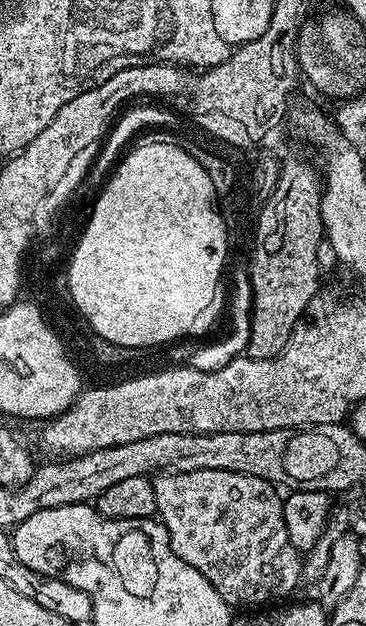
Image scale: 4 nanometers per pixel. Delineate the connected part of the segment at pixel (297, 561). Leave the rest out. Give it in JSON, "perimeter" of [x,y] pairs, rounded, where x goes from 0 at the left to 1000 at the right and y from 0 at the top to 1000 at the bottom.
{"perimeter":[[[557,749],[555,752],[500,756],[445,752],[415,764],[415,772],[418,783],[423,784],[423,804],[429,805],[432,815],[437,815],[443,821],[448,818],[495,819],[497,829],[505,831],[454,831],[448,834],[451,845],[462,850],[467,874],[478,880],[478,887],[489,887],[489,893],[500,893],[500,899],[522,899],[522,906],[533,906],[533,912],[544,912],[544,919],[555,919],[555,925],[566,925],[566,931],[577,931],[577,938],[587,938],[587,944],[598,944],[598,950],[609,950],[609,957],[628,970],[648,970],[648,966],[724,970],[738,963],[765,962],[770,957],[779,957],[765,957],[765,954],[784,952],[820,928],[828,928],[828,890],[803,871],[790,869],[784,842],[779,840],[779,831],[773,829],[773,794],[770,789],[757,789],[765,786],[760,786],[743,770],[708,765],[705,760],[675,760],[669,756],[658,754],[577,752],[574,749]]]}

